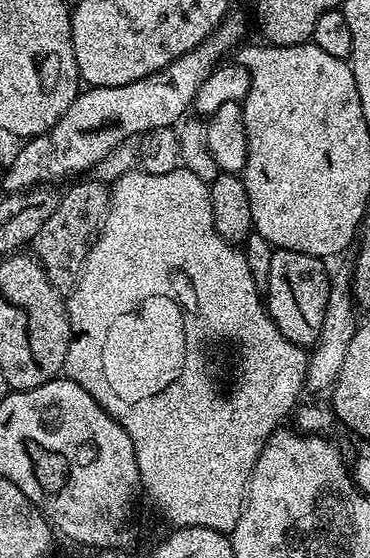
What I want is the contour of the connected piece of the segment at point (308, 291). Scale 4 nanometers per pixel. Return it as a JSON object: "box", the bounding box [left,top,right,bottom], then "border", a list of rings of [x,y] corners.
{"box":[266,249,329,347],"border":[[[276,249],[270,259],[269,289],[266,292],[266,308],[272,321],[290,339],[290,343],[301,347],[311,347],[322,331],[322,319],[326,315],[329,270],[324,270],[325,262],[298,251]]]}

